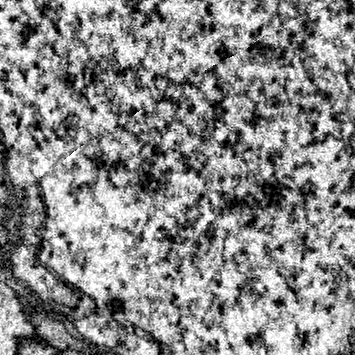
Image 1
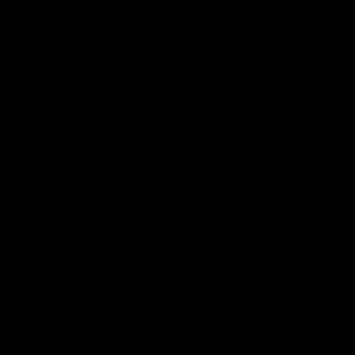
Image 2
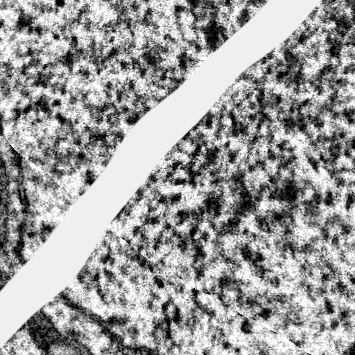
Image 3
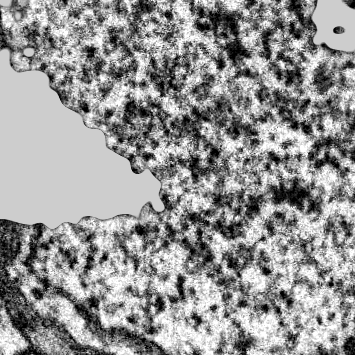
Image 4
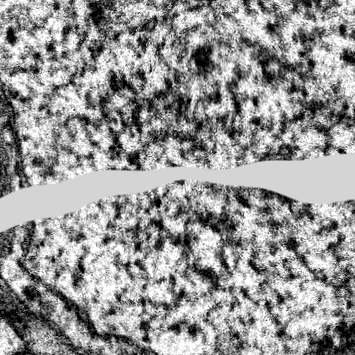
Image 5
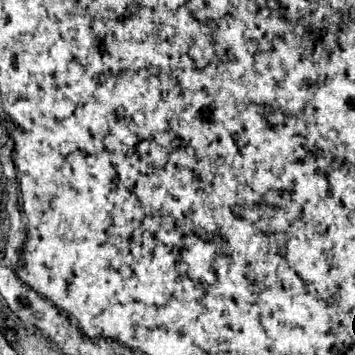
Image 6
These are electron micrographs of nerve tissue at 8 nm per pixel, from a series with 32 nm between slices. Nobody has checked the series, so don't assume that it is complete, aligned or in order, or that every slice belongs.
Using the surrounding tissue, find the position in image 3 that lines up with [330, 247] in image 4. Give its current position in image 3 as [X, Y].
[331, 251]

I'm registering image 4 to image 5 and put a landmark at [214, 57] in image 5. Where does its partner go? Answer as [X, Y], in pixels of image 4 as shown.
[234, 107]

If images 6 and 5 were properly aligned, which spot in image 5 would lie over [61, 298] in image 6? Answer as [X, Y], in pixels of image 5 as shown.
[70, 291]

